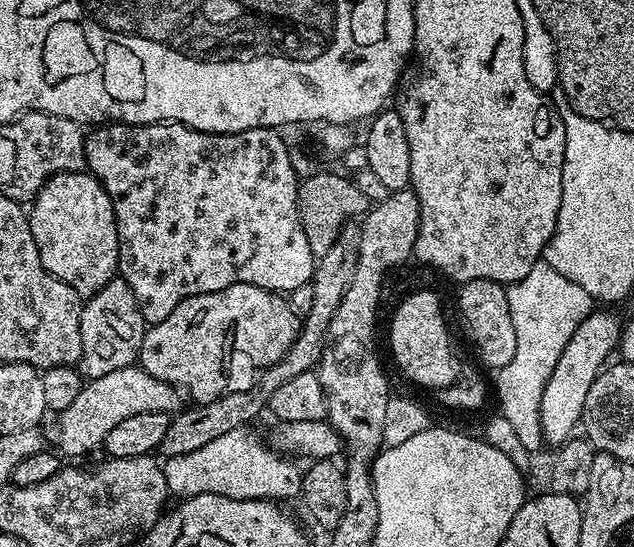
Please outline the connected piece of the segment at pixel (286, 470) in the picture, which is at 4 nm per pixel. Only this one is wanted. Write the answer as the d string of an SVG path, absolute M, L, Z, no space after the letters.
M247 427L233 429L233 433L225 433L225 437L217 437L217 441L209 441L209 445L201 445L201 449L193 449L193 453L185 453L181 457L167 459L163 463L163 472L168 492L176 495L176 500L192 499L198 495L220 495L234 499L266 499L268 501L284 501L300 494L303 489L303 471L286 454L264 444Z

